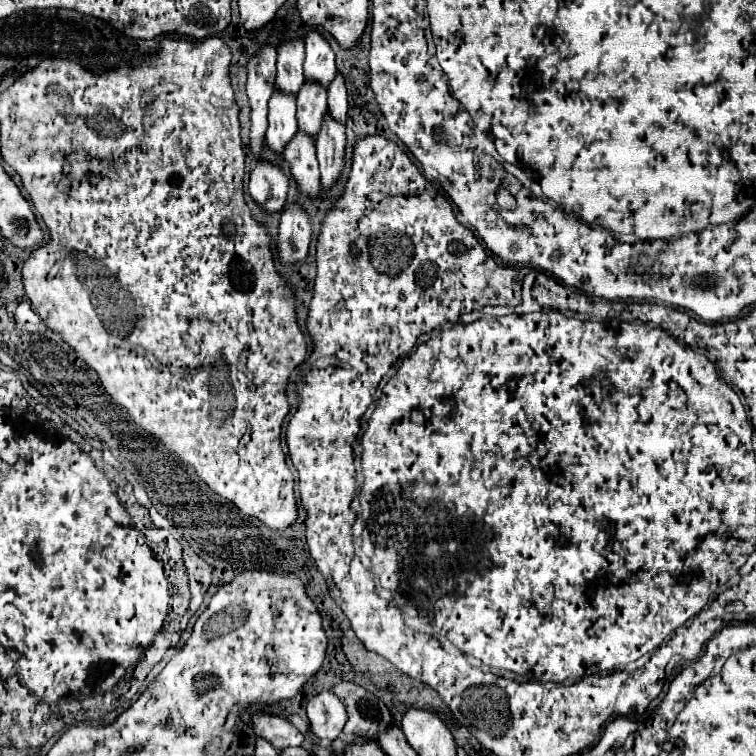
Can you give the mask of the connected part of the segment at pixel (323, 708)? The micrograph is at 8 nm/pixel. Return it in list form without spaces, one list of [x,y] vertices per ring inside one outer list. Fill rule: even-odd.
[[[321,692],[307,702],[307,718],[317,738],[335,740],[347,722],[347,712],[333,692]]]

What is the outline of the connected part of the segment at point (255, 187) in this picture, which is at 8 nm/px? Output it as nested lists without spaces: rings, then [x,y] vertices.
[[[261,158],[261,162],[255,162],[249,178],[249,194],[267,212],[279,212],[283,208],[287,198],[287,186],[289,180],[279,166],[267,162],[265,158]]]

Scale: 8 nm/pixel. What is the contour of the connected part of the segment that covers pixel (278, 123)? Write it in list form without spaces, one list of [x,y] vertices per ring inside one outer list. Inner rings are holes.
[[[275,88],[273,98],[269,98],[269,128],[267,128],[267,144],[275,152],[283,152],[283,146],[293,138],[297,132],[295,120],[295,98],[289,94],[281,94]]]

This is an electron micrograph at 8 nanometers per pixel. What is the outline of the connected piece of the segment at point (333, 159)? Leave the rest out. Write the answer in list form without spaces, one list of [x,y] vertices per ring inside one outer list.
[[[325,112],[321,130],[317,134],[317,160],[321,168],[321,186],[327,190],[341,174],[343,168],[343,150],[345,150],[345,126]]]

